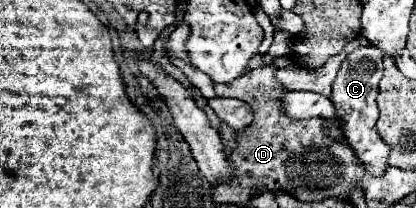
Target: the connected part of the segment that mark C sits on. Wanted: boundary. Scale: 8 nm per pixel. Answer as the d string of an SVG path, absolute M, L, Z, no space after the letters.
M372 43L356 47L342 61L340 71L332 83L332 95L330 95L330 101L334 103L334 107L338 111L338 119L344 121L346 141L354 147L358 159L366 165L366 169L372 175L380 175L388 167L388 151L390 151L390 145L386 145L374 129L374 125L378 121L378 107L376 107L378 83L380 83L382 71L384 71L382 57L384 57L384 53Z

